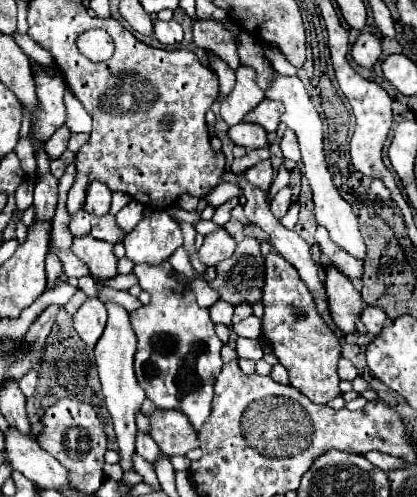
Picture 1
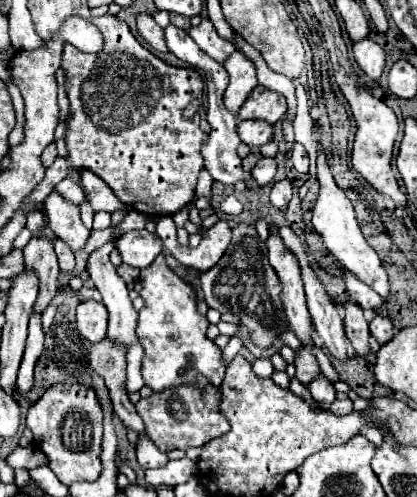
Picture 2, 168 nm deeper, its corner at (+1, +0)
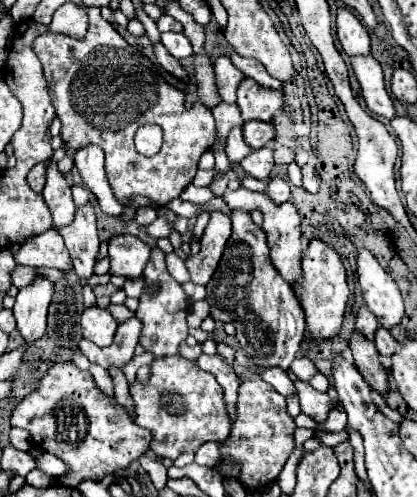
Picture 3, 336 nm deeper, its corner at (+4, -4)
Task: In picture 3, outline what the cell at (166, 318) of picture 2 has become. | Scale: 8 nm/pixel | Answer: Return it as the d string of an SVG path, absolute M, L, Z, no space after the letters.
M153 248L151 250L151 256L149 256L149 264L145 266L145 272L143 272L143 278L145 278L145 284L159 284L159 292L149 296L147 290L143 290L141 298L139 298L139 310L137 310L137 316L143 320L143 330L141 330L141 338L139 338L139 344L153 352L155 356L175 356L179 354L179 344L187 338L187 294L183 292L183 288L179 286L179 282L175 282L171 278L171 274L167 272L167 266L165 266L165 252L159 250L159 248Z

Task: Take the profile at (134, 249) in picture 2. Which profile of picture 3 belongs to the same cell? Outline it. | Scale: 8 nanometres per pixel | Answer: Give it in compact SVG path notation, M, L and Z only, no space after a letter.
M131 234L109 238L109 274L123 278L139 278L149 260L151 248Z

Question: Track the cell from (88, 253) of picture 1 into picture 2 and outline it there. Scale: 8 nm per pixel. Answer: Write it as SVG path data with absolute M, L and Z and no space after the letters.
M52 192L44 202L44 210L50 228L56 232L56 236L60 236L60 240L64 240L74 252L86 246L90 230L82 224L78 206L66 202L56 192Z

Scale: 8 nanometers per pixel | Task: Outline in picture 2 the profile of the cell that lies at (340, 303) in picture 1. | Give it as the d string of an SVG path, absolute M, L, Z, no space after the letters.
M352 300L344 302L344 330L354 352L358 356L366 356L370 352L368 322L362 316L362 308L358 304L352 304Z

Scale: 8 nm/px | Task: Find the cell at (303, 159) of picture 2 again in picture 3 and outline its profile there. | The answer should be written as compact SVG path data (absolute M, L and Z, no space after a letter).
M307 164L307 166L301 168L301 172L303 172L303 188L307 192L311 192L311 194L317 194L319 192L319 186L321 186L321 178L319 178L317 170Z

